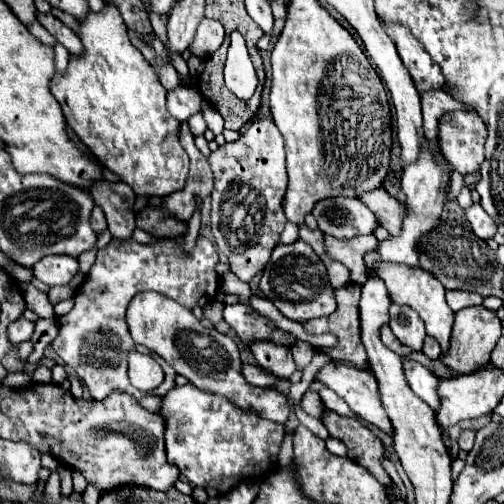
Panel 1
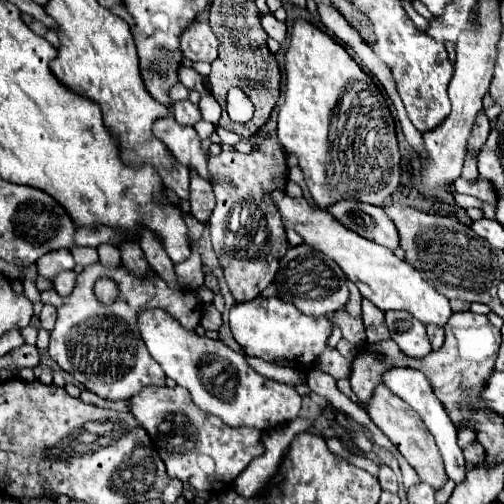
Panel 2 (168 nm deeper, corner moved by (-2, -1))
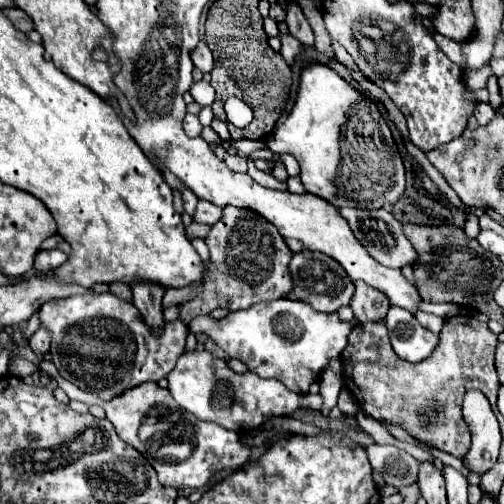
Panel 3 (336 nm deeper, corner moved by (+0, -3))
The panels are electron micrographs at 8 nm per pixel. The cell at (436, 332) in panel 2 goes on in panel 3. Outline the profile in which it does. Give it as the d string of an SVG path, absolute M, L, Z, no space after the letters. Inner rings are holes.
M416 312L416 320L418 320L426 330L430 330L430 332L434 332L434 334L440 334L442 322L444 322L440 316L426 314L426 312Z

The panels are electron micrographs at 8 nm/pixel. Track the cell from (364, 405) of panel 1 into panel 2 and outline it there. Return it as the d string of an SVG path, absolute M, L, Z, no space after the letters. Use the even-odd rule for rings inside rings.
M380 384L374 390L372 400L366 402L366 412L368 412L370 420L390 438L390 442L398 448L398 452L408 460L408 464L416 470L416 474L422 482L434 486L434 490L440 490L446 484L448 476L444 472L440 450L438 450L432 434L426 430L426 424L422 422L422 418L418 418L418 412L410 404L402 402L402 398L398 398L390 388Z

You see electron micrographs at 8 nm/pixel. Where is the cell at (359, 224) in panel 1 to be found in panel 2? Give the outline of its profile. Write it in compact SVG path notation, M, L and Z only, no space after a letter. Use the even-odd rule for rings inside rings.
M342 200L328 208L346 228L390 250L398 248L398 230L380 206L362 204L356 200Z

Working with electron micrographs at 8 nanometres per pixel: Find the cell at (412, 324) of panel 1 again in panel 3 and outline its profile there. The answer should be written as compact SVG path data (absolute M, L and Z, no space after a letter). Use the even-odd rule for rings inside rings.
M390 308L386 314L386 326L392 348L402 360L422 362L438 344L438 336L422 328L410 312L404 312L404 308Z

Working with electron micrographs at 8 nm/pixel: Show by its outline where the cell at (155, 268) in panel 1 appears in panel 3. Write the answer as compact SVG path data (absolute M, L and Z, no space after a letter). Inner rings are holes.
M94 290L46 302L40 308L40 320L52 332L50 354L62 378L102 400L112 400L142 382L164 378L184 352L188 336L182 320L164 322L162 332L156 336L134 302L122 300L112 292L96 294Z

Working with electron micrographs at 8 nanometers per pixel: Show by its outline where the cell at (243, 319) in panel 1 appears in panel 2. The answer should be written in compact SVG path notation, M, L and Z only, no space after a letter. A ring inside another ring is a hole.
M258 296L250 302L236 304L230 310L230 332L246 356L256 356L266 362L288 366L302 374L308 374L316 366L318 356L328 344L332 322L326 316L306 316L294 304L282 298Z

